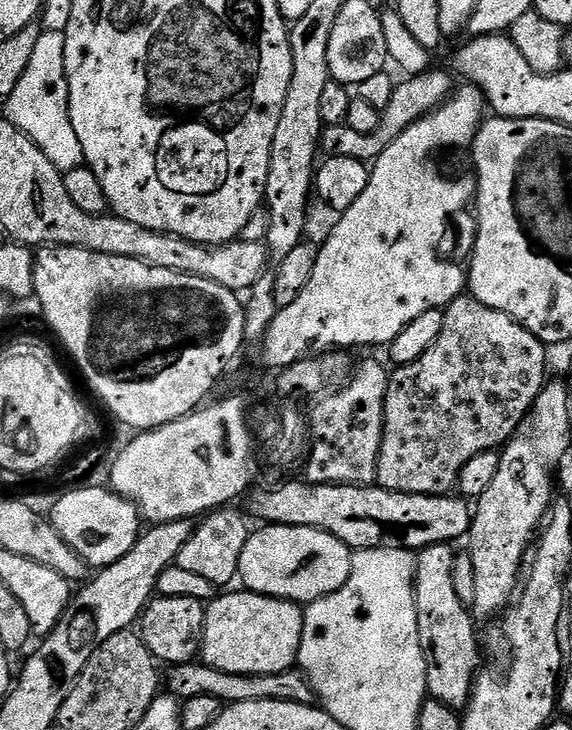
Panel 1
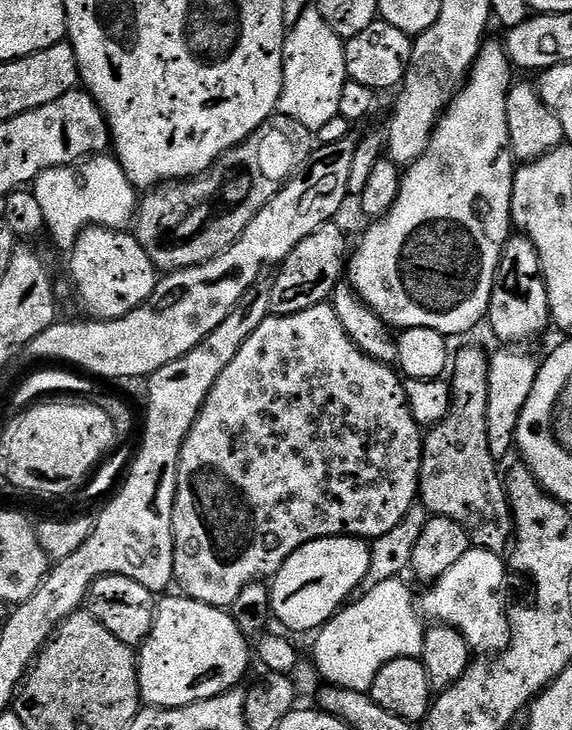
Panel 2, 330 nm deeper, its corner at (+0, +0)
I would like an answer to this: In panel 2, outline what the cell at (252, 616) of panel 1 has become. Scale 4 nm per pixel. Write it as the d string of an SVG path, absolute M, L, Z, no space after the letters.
M183 594L175 595L165 595L157 603L154 626L138 649L140 698L149 708L181 708L209 700L237 687L241 683L240 679L248 672L250 641L242 634L231 611L191 600Z

